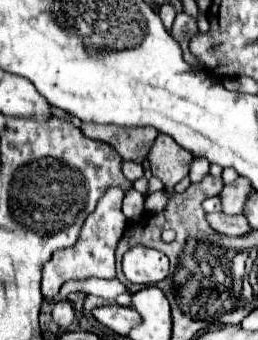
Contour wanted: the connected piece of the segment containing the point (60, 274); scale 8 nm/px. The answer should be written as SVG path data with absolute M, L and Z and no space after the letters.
M111 187L103 199L97 203L97 209L89 219L85 221L85 227L81 229L81 239L73 247L61 249L53 253L53 259L45 263L43 267L43 281L41 281L41 291L45 299L53 299L61 285L69 279L87 279L87 277L101 277L101 279L115 279L115 249L121 239L121 235L127 229L127 219L121 213L121 201L123 201L123 191L117 187Z

